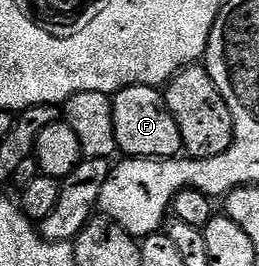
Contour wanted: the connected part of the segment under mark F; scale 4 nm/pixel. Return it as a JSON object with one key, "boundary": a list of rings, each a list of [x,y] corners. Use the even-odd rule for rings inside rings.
{"boundary":[[[130,85],[111,97],[113,131],[117,135],[118,152],[127,157],[175,159],[184,152],[181,131],[167,109],[164,94],[154,85]]]}

